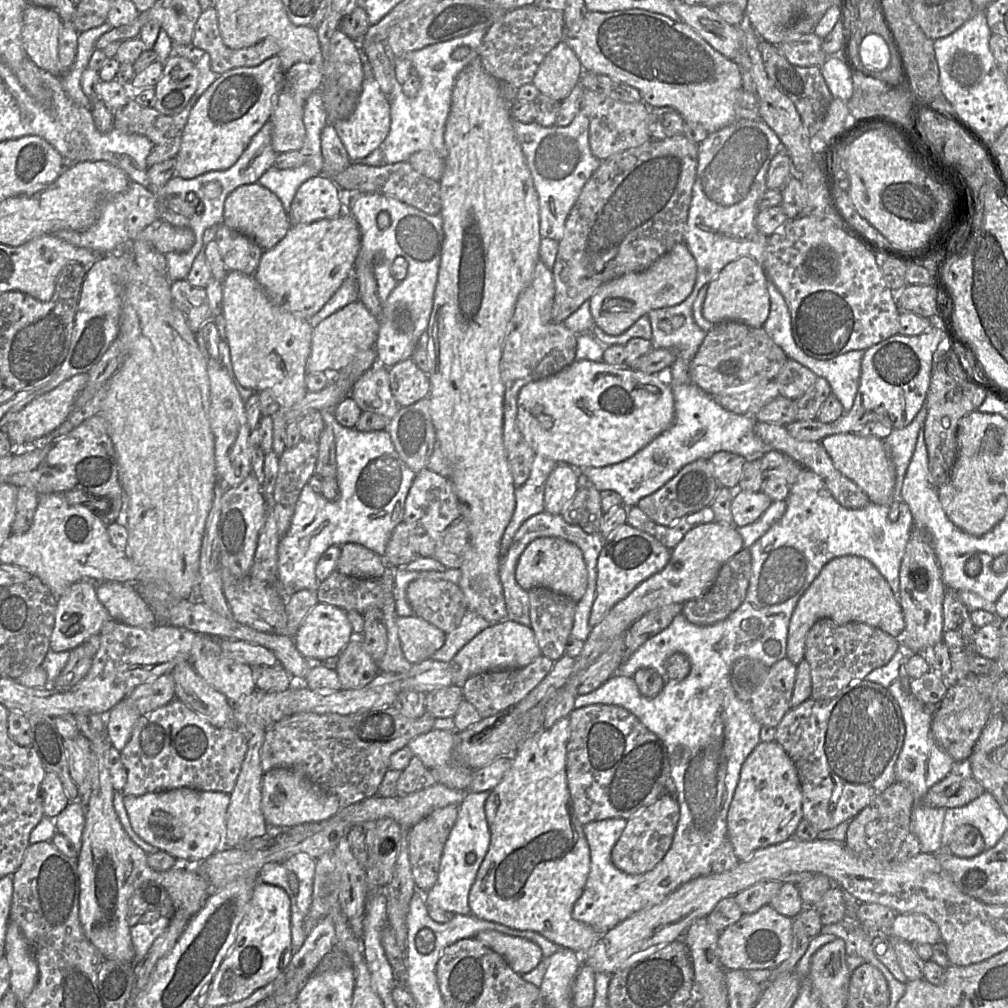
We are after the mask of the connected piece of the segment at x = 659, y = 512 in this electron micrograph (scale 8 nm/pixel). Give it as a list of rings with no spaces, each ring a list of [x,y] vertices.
[[[698,459],[684,466],[657,491],[643,497],[637,506],[655,523],[670,526],[687,514],[710,506],[720,488],[709,459]]]

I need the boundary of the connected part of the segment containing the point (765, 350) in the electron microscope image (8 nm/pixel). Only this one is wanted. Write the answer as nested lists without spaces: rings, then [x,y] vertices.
[[[724,321],[714,324],[707,332],[690,365],[691,382],[711,396],[717,396],[725,389],[738,386],[751,380],[774,380],[788,357],[769,337],[763,327],[754,328],[737,321]]]

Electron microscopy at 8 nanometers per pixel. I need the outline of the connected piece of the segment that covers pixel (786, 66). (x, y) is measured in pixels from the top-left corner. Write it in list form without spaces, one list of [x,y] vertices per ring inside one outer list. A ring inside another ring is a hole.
[[[761,40],[759,48],[765,71],[775,87],[785,94],[795,105],[800,115],[804,130],[811,138],[822,127],[833,96],[818,66],[801,67],[791,64],[778,46]]]

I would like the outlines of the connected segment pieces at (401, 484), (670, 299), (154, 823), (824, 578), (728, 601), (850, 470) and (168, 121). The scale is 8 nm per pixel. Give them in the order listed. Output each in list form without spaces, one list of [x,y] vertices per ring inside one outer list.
[[[333,411],[321,413],[325,425],[333,429],[337,462],[336,479],[340,495],[337,500],[329,501],[323,494],[315,493],[309,483],[303,487],[290,528],[280,538],[278,544],[278,592],[287,598],[303,589],[318,590],[320,582],[316,578],[315,569],[321,556],[333,545],[357,543],[384,557],[392,531],[404,520],[405,501],[416,475],[400,458],[386,429],[361,432],[355,427],[349,428],[339,424]]]
[[[682,241],[648,269],[626,273],[602,284],[589,299],[593,321],[605,333],[620,335],[651,310],[674,306],[684,301],[693,290],[696,276],[696,261]]]
[[[182,787],[141,796],[124,794],[123,802],[135,833],[178,861],[200,863],[224,846],[230,802],[230,795],[227,793]]]
[[[845,555],[830,560],[798,600],[789,622],[786,657],[795,665],[804,659],[806,635],[819,619],[830,618],[837,624],[864,623],[899,638],[904,616],[895,596],[878,569],[861,556]]]
[[[742,548],[727,560],[720,568],[718,575],[709,590],[698,598],[682,605],[681,614],[692,624],[698,626],[712,625],[726,619],[744,601],[752,572],[749,548]]]
[[[841,433],[825,437],[820,441],[831,458],[834,467],[858,485],[870,502],[889,506],[895,499],[895,468],[885,450],[884,441],[873,437],[861,437],[856,433]]]
[[[131,98],[126,105],[113,111],[113,128],[128,134],[143,135],[152,142],[153,149],[146,158],[147,166],[150,168],[154,164],[176,156],[180,149],[182,133],[188,116],[197,100],[194,101],[192,106],[184,108],[179,114],[167,116],[161,114],[154,108],[144,108]]]

